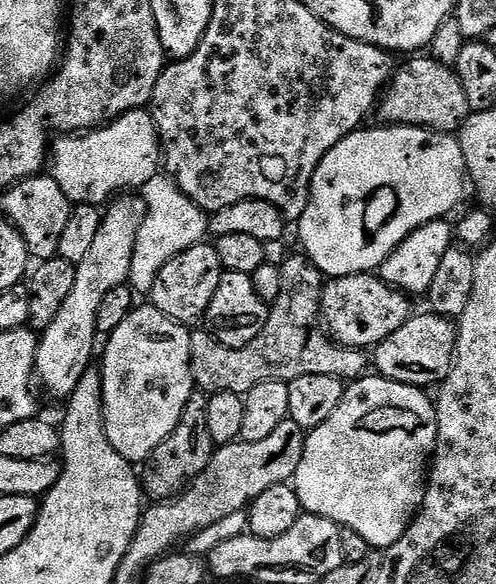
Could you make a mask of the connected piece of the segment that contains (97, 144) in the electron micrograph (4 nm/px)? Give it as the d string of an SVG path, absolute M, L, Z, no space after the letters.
M142 108L91 131L58 137L52 143L49 164L51 176L63 188L70 203L101 206L113 195L126 191L125 188L144 186L160 173L162 160L160 134L152 113Z

